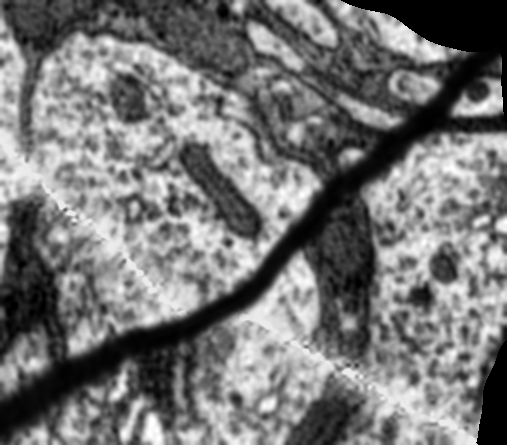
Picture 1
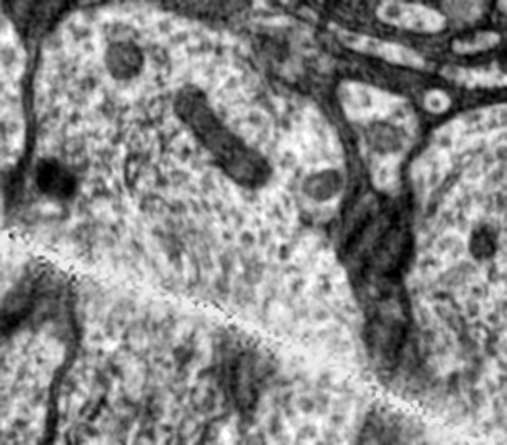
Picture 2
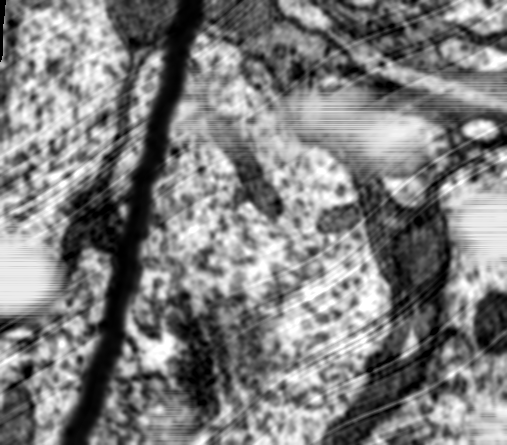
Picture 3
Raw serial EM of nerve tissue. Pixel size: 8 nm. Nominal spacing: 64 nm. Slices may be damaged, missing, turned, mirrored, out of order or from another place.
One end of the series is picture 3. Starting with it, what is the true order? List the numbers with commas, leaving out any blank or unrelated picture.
3, 1, 2

